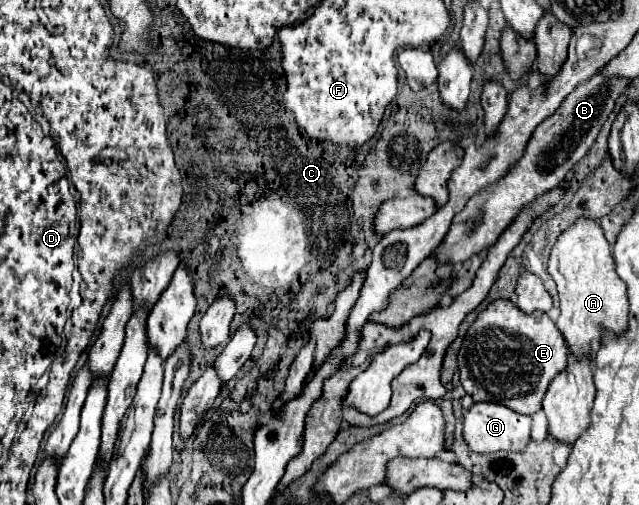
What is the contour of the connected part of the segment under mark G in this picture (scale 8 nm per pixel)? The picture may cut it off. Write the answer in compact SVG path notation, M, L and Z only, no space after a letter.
M474 403L472 409L464 415L464 439L470 449L476 453L494 453L494 451L520 451L530 443L532 419L526 415L518 415L512 409L500 403Z

